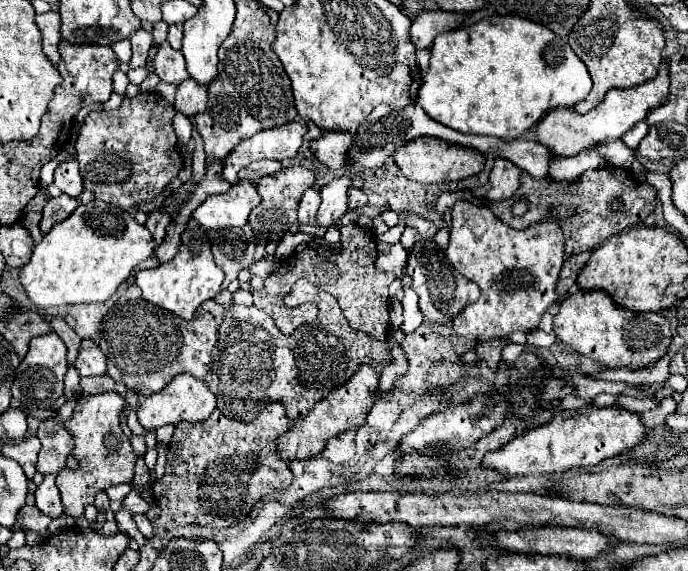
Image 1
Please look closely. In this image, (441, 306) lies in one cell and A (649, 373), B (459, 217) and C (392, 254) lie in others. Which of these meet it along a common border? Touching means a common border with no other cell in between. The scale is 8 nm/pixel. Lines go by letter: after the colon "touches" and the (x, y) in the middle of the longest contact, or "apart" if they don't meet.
A: apart
B: touches (466, 279)
C: touches (406, 262)

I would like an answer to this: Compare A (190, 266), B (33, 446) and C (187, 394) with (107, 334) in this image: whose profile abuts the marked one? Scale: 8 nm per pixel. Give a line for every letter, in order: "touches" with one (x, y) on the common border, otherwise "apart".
A: touches (169, 311)
B: apart
C: touches (173, 380)

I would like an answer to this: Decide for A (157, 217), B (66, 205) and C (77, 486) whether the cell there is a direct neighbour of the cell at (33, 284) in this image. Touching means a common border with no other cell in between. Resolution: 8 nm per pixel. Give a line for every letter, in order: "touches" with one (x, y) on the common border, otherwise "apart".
A: touches (150, 234)
B: touches (62, 219)
C: apart

